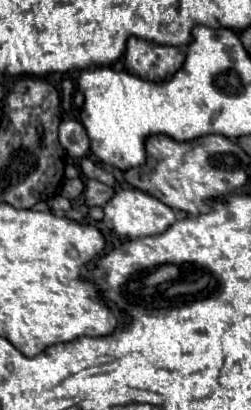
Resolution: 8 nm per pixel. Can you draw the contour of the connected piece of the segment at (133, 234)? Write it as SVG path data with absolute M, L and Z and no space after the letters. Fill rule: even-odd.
M118 188L114 198L104 206L104 224L108 230L116 232L122 238L142 238L142 236L156 236L166 232L174 224L176 216L170 206L162 204L158 198L140 192L136 188Z

